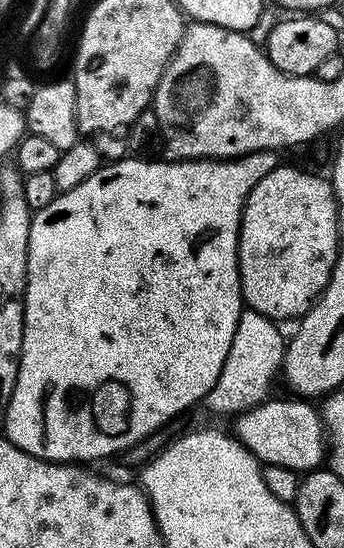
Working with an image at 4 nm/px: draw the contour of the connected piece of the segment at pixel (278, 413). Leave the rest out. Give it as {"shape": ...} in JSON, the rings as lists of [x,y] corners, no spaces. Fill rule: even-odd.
{"shape":[[[269,397],[249,411],[235,416],[234,434],[237,441],[251,453],[261,465],[282,465],[297,473],[317,470],[326,459],[326,432],[322,415],[311,402],[300,397],[275,399]]]}

